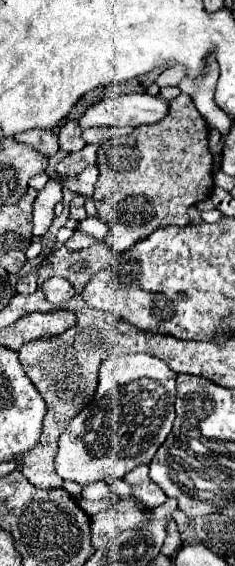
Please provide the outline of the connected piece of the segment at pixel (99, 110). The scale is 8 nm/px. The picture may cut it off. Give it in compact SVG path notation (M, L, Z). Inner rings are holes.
M119 94L89 106L77 120L81 130L93 126L141 126L155 124L167 114L167 102L149 94Z

